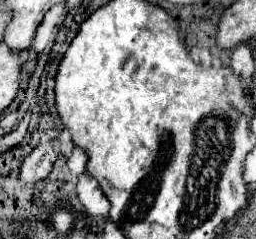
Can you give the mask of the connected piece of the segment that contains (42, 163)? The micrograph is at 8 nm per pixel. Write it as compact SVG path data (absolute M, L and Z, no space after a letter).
M50 142L40 144L40 146L34 148L32 154L22 162L20 180L26 182L26 184L44 180L44 178L50 174L52 164L56 162L56 158L58 158L58 152L56 152L54 146L50 146Z

